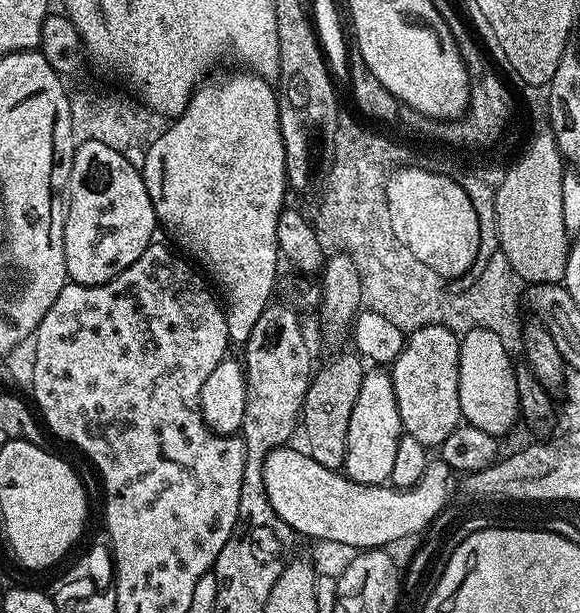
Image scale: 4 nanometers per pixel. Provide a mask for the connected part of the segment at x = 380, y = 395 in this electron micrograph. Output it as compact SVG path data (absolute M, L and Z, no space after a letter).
M373 365L366 370L363 385L359 385L359 397L351 412L351 425L347 429L347 453L344 474L357 483L384 484L395 462L395 449L399 449L399 437L403 434L399 405L395 401L393 376L384 366Z

